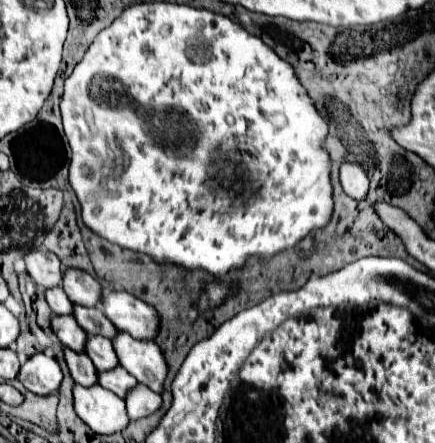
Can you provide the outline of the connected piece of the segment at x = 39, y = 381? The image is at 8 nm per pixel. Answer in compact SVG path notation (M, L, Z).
M34 354L30 356L18 372L18 380L26 390L46 396L48 392L56 392L62 382L62 370L52 356Z

